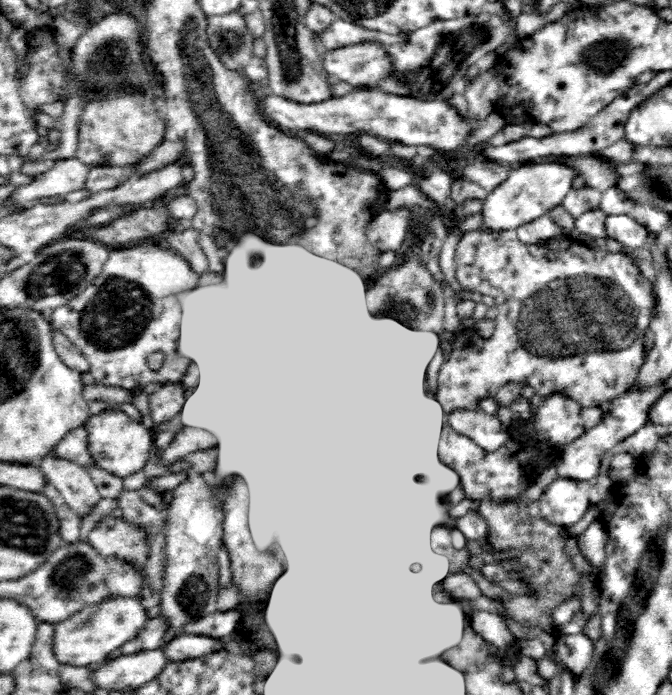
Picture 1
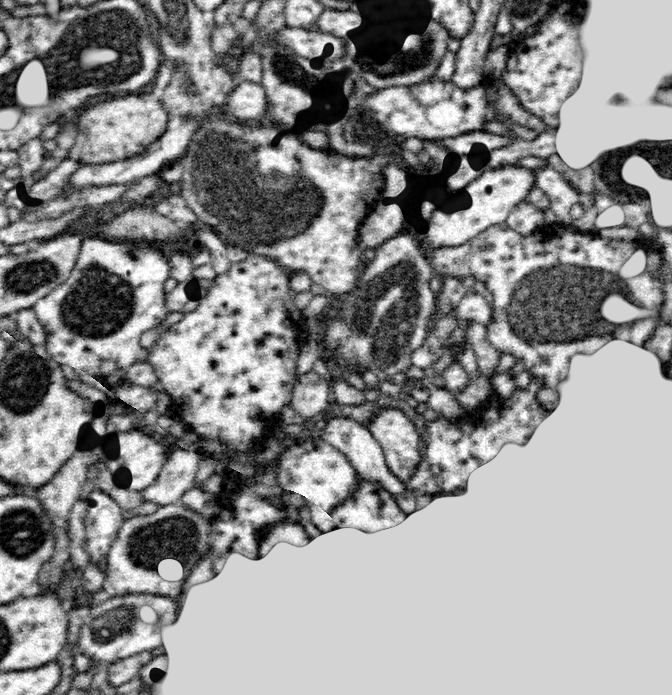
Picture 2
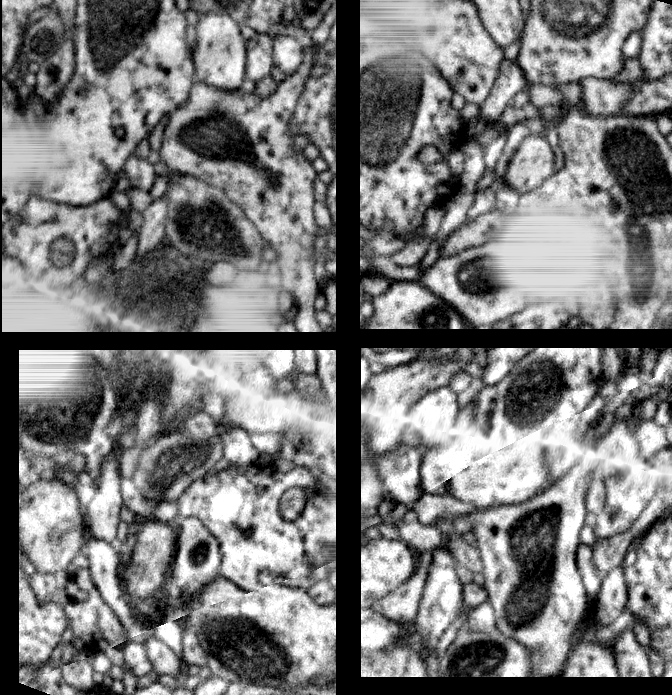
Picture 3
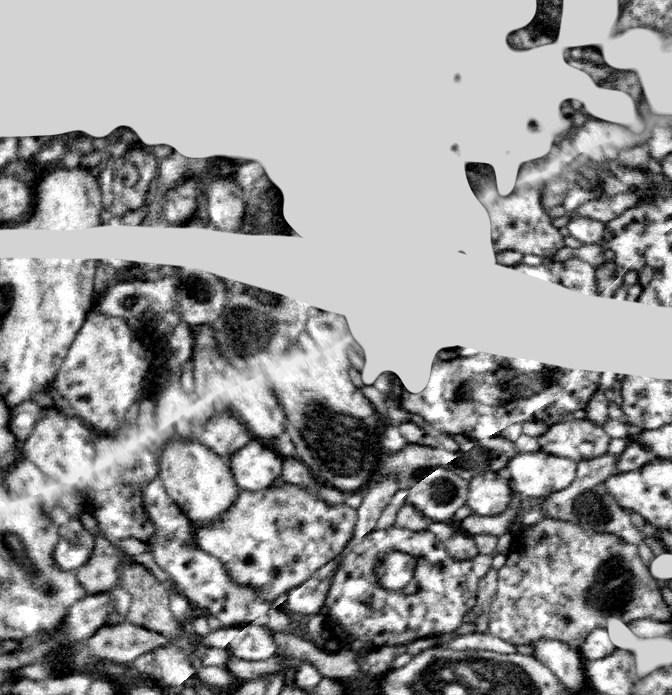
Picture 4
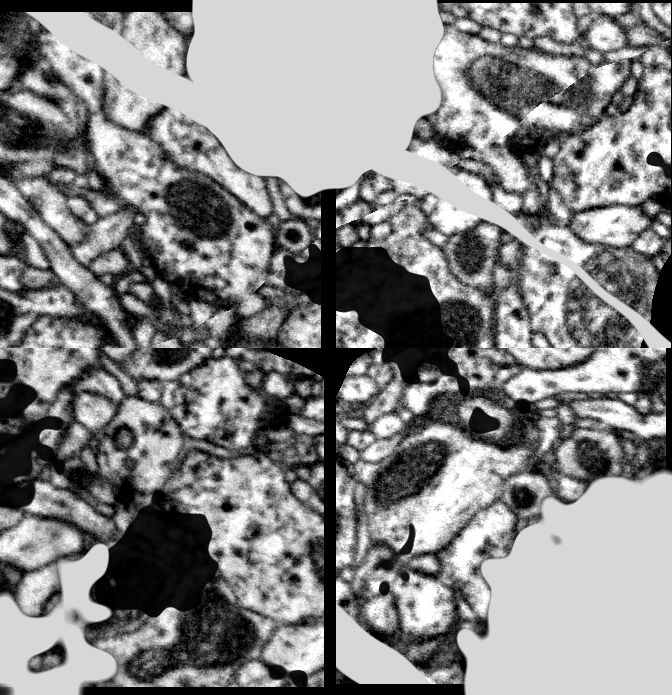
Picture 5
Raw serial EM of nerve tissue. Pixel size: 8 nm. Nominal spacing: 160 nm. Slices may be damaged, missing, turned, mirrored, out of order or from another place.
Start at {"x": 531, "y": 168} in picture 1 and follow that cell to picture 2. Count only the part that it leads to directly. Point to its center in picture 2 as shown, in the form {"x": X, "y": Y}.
{"x": 487, "y": 201}

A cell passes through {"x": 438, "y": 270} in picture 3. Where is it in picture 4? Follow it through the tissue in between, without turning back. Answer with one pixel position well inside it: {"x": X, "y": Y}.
{"x": 439, "y": 492}

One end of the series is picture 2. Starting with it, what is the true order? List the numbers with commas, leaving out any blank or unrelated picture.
2, 1, 3, 5, 4

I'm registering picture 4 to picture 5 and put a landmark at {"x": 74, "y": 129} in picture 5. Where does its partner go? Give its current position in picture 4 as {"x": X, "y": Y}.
{"x": 182, "y": 590}

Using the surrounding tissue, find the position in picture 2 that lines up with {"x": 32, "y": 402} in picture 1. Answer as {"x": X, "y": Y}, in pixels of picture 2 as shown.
{"x": 46, "y": 411}

